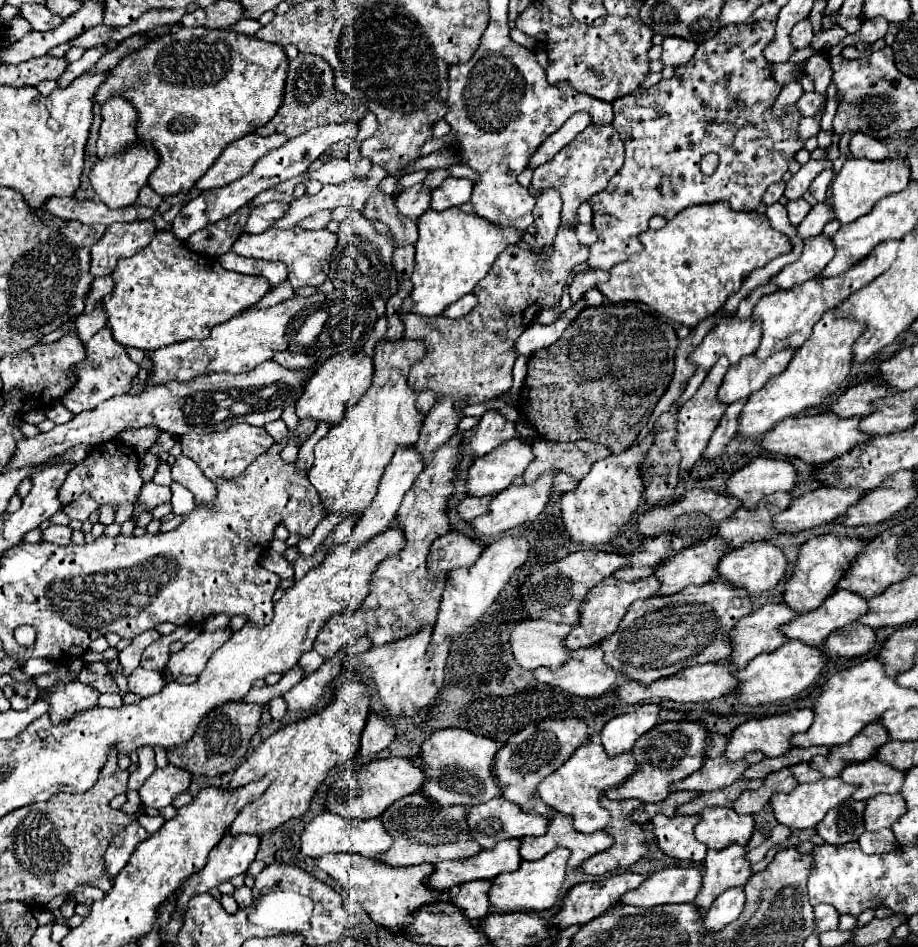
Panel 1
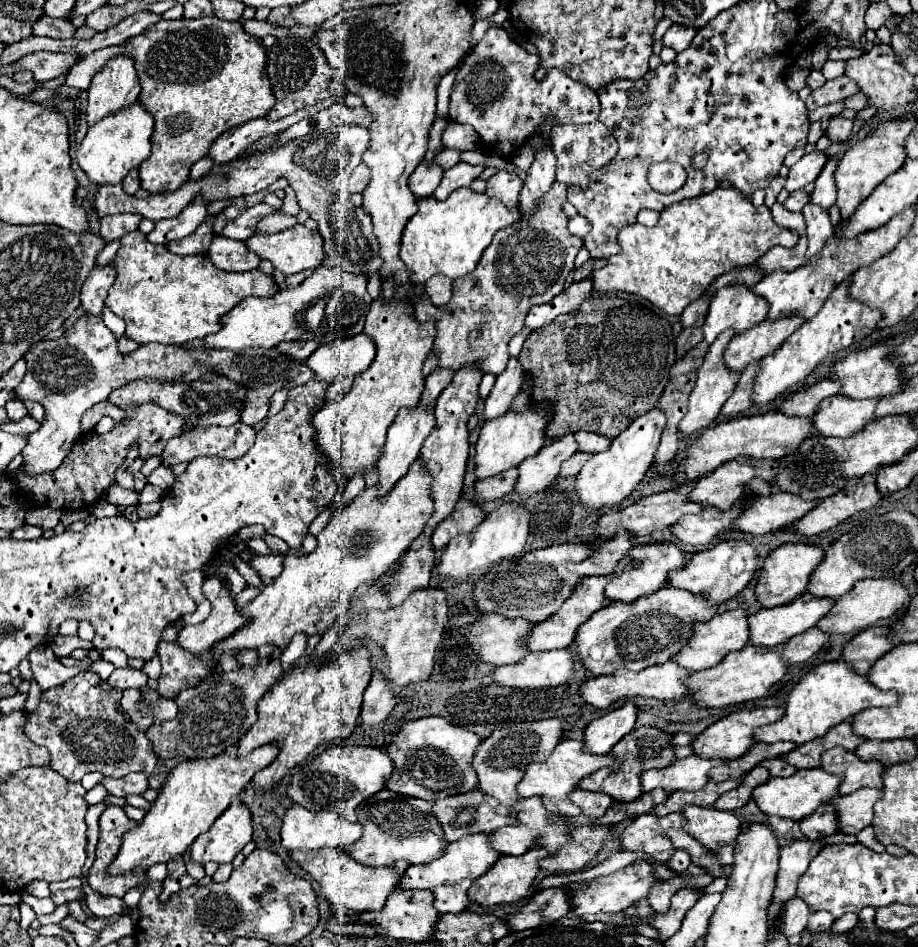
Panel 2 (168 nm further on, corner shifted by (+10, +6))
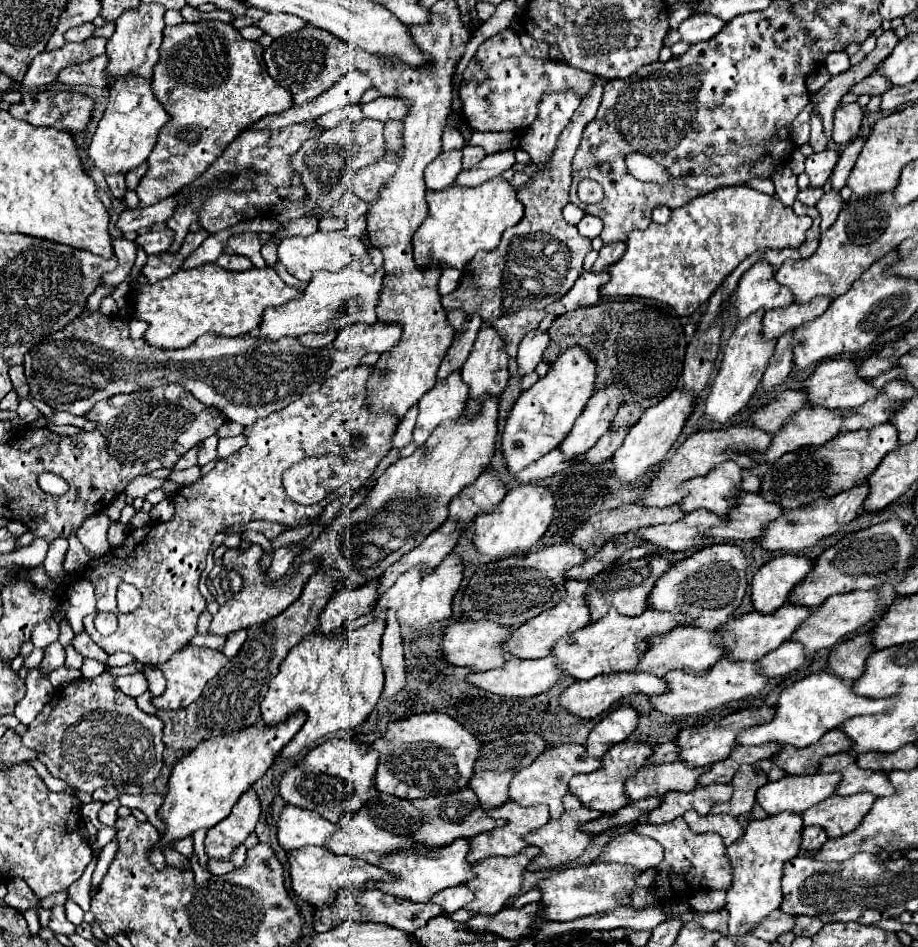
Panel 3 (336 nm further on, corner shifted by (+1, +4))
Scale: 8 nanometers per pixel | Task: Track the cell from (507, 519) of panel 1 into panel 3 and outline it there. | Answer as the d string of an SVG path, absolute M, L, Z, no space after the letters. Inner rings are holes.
M617 387L597 391L589 399L579 419L575 421L567 439L559 445L561 453L567 459L577 459L579 455L585 455L585 451L589 451L609 431L611 419L615 417L619 403L621 403L621 391Z

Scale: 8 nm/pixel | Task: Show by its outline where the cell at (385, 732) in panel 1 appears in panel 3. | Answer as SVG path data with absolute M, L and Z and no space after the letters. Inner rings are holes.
M395 611L387 613L387 627L381 645L381 661L385 669L385 689L383 699L395 699L397 693L405 687L405 661L403 661L403 645L399 635L399 623L395 619Z

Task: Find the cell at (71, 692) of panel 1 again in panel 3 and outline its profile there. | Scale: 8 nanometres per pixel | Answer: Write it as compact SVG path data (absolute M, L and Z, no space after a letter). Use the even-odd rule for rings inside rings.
M107 671L95 679L77 679L69 687L61 689L35 717L29 731L23 735L23 743L37 751L39 761L51 771L53 777L63 779L69 787L93 793L97 787L125 787L145 785L159 777L163 769L163 721L155 715L147 715L137 709L133 697L115 687L115 677Z

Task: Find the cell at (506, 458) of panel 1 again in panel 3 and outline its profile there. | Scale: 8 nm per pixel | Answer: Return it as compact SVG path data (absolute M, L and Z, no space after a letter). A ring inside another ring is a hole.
M571 347L559 355L557 363L551 365L549 373L539 379L529 391L523 391L515 401L503 435L501 453L509 473L517 473L529 463L537 461L545 453L553 451L571 431L575 419L585 409L595 389L595 363L581 347Z

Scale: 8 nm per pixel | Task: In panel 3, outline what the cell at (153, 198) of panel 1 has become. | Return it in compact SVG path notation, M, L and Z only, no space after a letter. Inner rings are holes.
M143 163L143 165L135 167L133 171L129 171L129 173L125 175L125 181L127 181L127 187L129 187L129 189L137 189L137 185L139 185L141 177L145 175L145 171L147 171L147 163Z

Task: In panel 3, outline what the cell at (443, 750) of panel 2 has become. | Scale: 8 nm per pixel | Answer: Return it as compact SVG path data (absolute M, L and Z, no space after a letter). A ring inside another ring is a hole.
M421 713L391 723L373 747L381 753L375 785L381 793L405 799L447 795L469 787L475 759L481 749L477 737L445 713Z

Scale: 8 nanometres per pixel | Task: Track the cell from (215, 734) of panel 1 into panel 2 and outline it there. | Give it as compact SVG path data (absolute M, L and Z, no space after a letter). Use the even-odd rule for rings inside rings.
M262 645L258 649L258 663L254 667L238 665L238 669L224 673L222 669L212 677L204 679L198 687L184 689L174 699L178 705L178 715L172 721L154 723L146 737L154 745L154 751L162 759L182 757L214 757L226 751L230 745L236 745L238 739L256 723L256 701L276 683L282 675L280 665L282 649L274 649L274 645Z

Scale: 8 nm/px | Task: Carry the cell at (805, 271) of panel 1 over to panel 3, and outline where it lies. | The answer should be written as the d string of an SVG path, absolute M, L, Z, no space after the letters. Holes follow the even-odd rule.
M831 191L831 193L825 193L815 207L817 207L819 215L821 215L821 233L823 233L837 221L837 215L839 215L839 211L843 207L843 201L841 201L839 193Z

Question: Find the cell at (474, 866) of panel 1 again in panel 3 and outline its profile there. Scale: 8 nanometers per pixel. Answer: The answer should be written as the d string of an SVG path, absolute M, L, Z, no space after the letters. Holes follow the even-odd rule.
M457 839L455 843L439 847L439 849L423 847L423 851L401 851L399 855L367 855L367 861L371 865L379 865L399 877L399 881L395 883L371 883L371 887L383 893L391 893L401 899L409 899L415 903L427 903L435 893L473 879L471 863L467 861L469 851L471 851L471 843L467 839Z

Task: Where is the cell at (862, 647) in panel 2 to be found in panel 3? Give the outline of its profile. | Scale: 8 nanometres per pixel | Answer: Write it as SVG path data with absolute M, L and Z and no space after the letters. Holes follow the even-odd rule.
M855 635L853 639L847 639L839 643L831 655L829 655L829 669L835 671L841 679L855 681L865 671L867 657L875 651L871 635Z

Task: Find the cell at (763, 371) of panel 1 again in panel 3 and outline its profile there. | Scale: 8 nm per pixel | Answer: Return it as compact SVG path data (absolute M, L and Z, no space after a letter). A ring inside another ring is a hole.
M815 299L815 303L807 303L803 307L791 303L783 311L767 311L763 317L763 339L775 341L783 333L797 329L807 321L815 321L827 311L829 303L831 303L829 299Z

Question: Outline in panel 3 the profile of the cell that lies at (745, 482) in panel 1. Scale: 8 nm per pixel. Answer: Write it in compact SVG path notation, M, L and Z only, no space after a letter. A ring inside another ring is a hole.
M725 461L715 467L705 477L697 477L695 481L683 483L689 495L681 499L681 507L685 513L705 507L719 517L725 517L729 509L735 505L741 489L741 467L735 461Z

